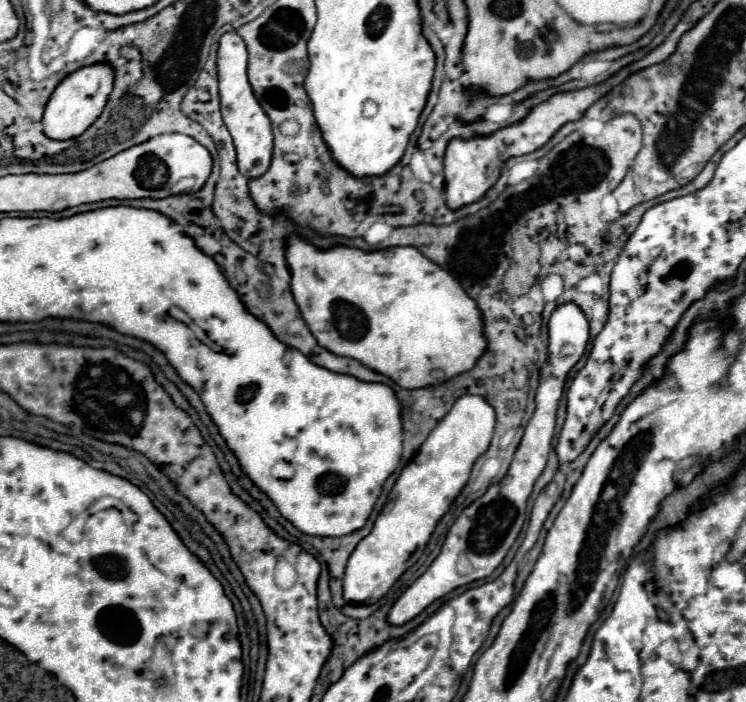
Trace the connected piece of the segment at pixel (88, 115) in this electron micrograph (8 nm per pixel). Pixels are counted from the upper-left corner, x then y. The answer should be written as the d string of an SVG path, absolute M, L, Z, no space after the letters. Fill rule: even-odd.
M94 64L76 70L66 80L60 82L60 86L54 90L50 102L46 104L44 116L42 116L42 128L44 134L52 140L70 140L80 136L104 110L104 104L112 92L112 80L114 70L108 64Z

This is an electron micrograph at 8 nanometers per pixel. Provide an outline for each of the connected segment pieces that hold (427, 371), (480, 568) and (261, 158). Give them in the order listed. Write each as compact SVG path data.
M292 236L288 240L286 260L288 260L288 266L290 266L290 274L292 274L292 294L294 294L294 300L296 300L298 308L300 308L300 314L306 320L312 336L316 336L318 344L322 348L326 348L328 352L336 354L336 356L348 356L348 358L354 358L354 360L362 362L366 368L372 368L374 372L384 374L390 380L394 380L400 388L416 390L416 388L440 386L442 382L446 382L446 380L450 380L450 378L454 378L454 376L458 376L462 372L472 370L476 360L486 350L484 322L482 322L482 312L480 312L478 304L464 292L464 288L460 288L460 282L450 272L446 272L444 268L440 268L438 264L428 260L420 250L416 250L412 246L396 246L396 248L376 250L376 252L362 252L358 248L348 248L348 246L334 246L330 250L318 250L312 244Z
M574 302L558 306L548 322L550 330L550 344L548 344L548 366L542 368L540 372L540 386L536 390L536 410L534 416L530 418L524 436L520 440L518 450L514 452L512 464L506 472L506 476L490 486L486 494L478 500L474 500L452 524L442 550L438 558L428 566L428 570L396 600L396 604L388 612L388 624L402 626L414 616L418 616L426 606L430 606L434 600L446 596L458 586L470 584L474 580L488 578L504 560L508 554L510 546L514 544L516 536L520 534L520 528L524 524L526 516L526 502L532 492L534 482L542 474L548 452L550 452L550 442L554 436L554 422L556 422L556 408L558 402L564 394L564 384L570 368L582 358L588 342L588 320L580 306Z
M228 32L220 38L218 48L218 80L220 80L220 102L222 102L222 118L232 134L236 154L238 154L238 168L240 172L252 180L260 178L272 162L272 126L264 110L260 108L258 100L252 94L248 76L246 76L246 44L236 32Z

